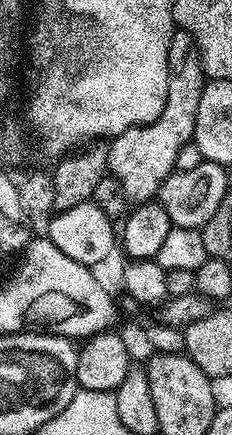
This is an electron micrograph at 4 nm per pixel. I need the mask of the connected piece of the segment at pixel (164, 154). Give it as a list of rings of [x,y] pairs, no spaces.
[[[174,30],[169,50],[167,105],[163,105],[163,113],[159,113],[159,117],[147,125],[132,127],[114,135],[108,144],[108,174],[114,175],[119,181],[130,204],[150,202],[161,187],[161,182],[175,169],[175,157],[179,149],[193,141],[195,112],[199,109],[199,97],[203,97],[206,82],[201,54],[197,51],[191,33]]]

